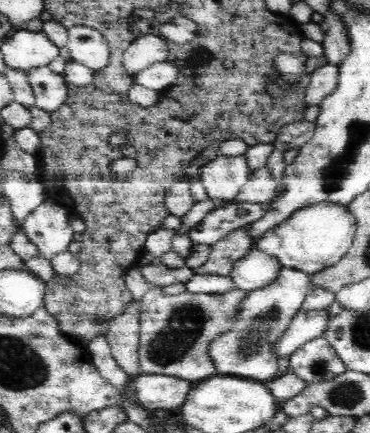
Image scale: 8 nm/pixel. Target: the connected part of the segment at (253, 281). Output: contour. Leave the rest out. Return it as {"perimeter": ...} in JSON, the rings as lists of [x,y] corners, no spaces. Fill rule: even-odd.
{"perimeter":[[[253,247],[234,263],[229,276],[236,287],[249,292],[270,285],[278,277],[280,269],[282,264],[277,257]]]}

